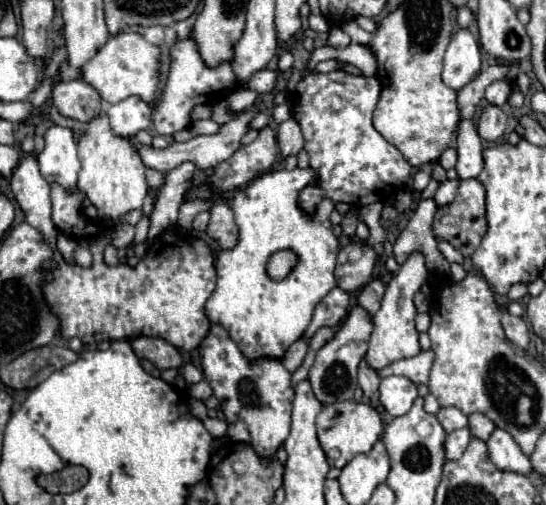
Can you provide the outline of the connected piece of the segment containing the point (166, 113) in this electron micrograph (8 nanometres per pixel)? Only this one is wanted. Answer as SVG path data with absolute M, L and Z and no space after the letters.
M193 37L179 39L171 47L169 55L171 55L169 75L167 75L165 87L161 91L161 97L153 105L153 125L155 125L155 131L159 135L173 135L175 131L187 129L187 125L191 123L189 113L195 105L219 103L221 99L229 97L237 89L237 81L235 81L235 75L231 71L231 65L227 61L219 63L215 67L205 65L205 61L199 55L197 41Z

